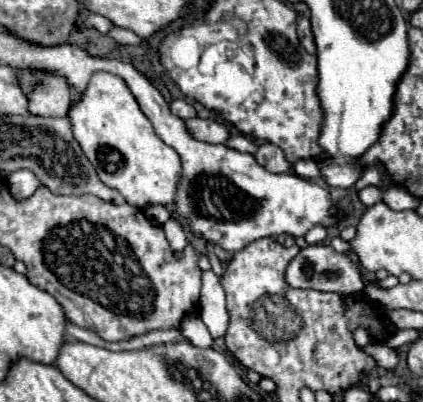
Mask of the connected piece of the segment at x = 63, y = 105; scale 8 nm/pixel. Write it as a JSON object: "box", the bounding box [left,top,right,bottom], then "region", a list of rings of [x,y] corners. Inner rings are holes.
{"box":[16,69,72,117],"region":[[[18,69],[16,75],[28,99],[28,111],[32,115],[66,117],[72,99],[70,99],[70,85],[64,77],[28,69]]]}

